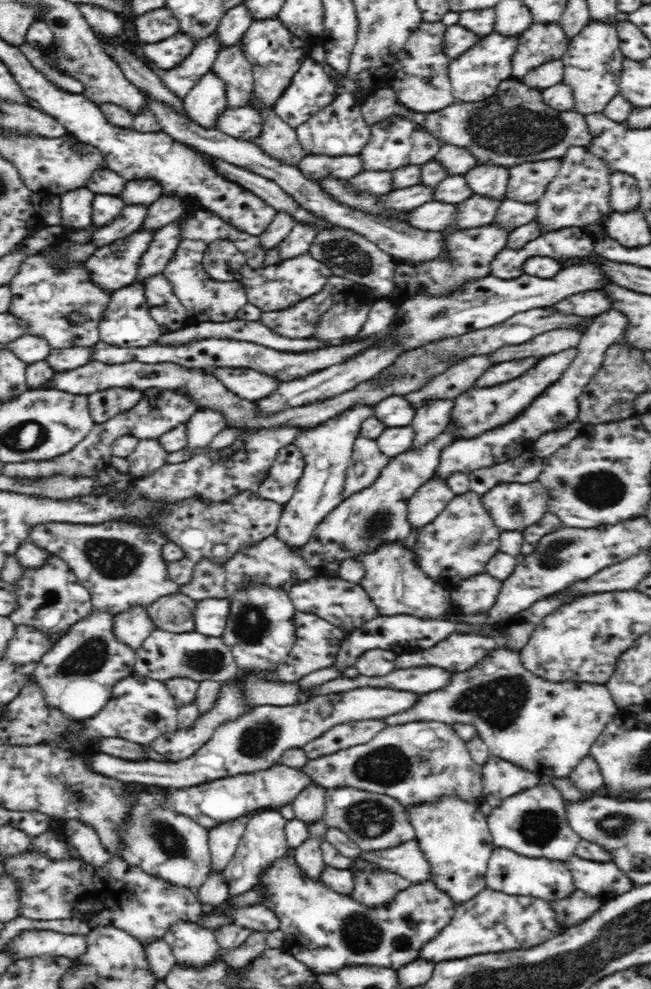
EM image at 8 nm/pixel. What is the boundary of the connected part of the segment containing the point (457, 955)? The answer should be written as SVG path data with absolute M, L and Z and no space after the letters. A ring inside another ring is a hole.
M486 888L456 907L450 924L442 928L434 940L422 946L418 959L426 959L436 964L443 960L463 959L478 954L532 948L562 932L554 914L556 911L547 900L530 895L510 896Z

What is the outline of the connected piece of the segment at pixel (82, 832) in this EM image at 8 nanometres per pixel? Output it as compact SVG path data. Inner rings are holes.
M67 820L62 822L62 830L63 836L76 847L79 857L89 864L104 866L112 857L89 824L79 820Z

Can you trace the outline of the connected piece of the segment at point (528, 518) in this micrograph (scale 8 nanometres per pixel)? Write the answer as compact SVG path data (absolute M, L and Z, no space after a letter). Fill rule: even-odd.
M538 480L527 483L500 482L481 497L484 508L501 531L523 532L549 511L547 494Z

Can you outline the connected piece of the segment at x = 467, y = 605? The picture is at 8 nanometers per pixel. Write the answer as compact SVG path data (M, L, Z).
M487 572L466 578L462 584L449 594L451 604L462 615L478 615L490 611L498 598L498 592L502 588L502 581L492 578Z

